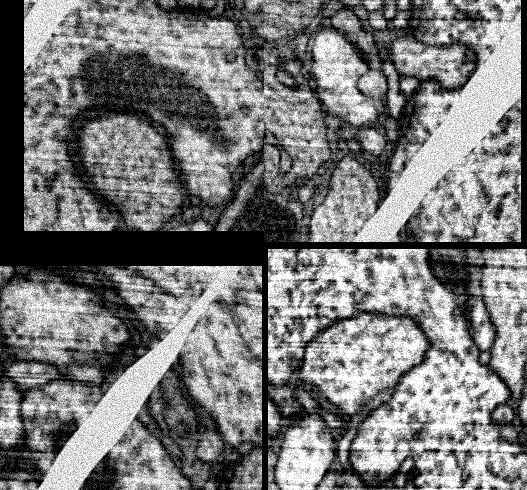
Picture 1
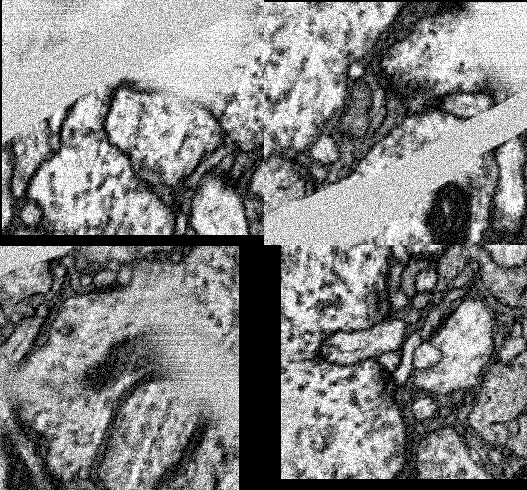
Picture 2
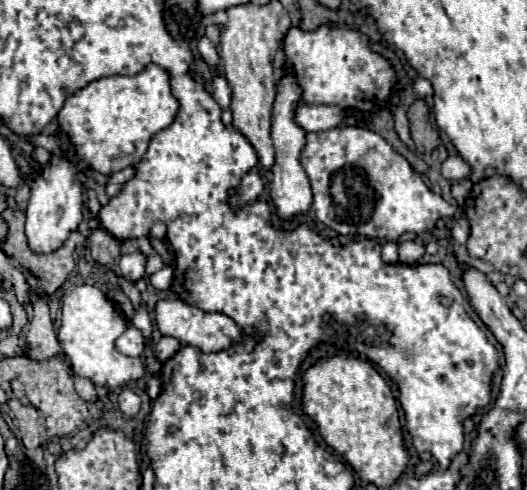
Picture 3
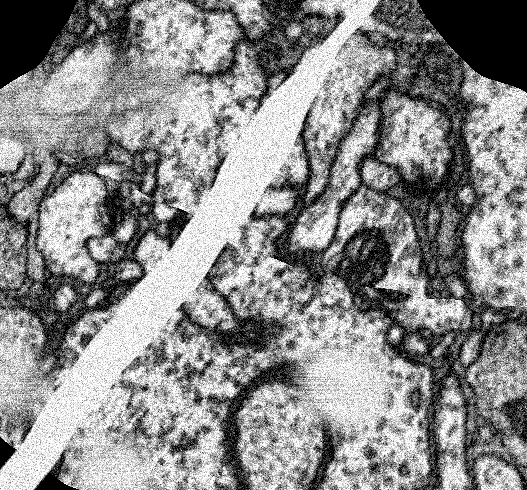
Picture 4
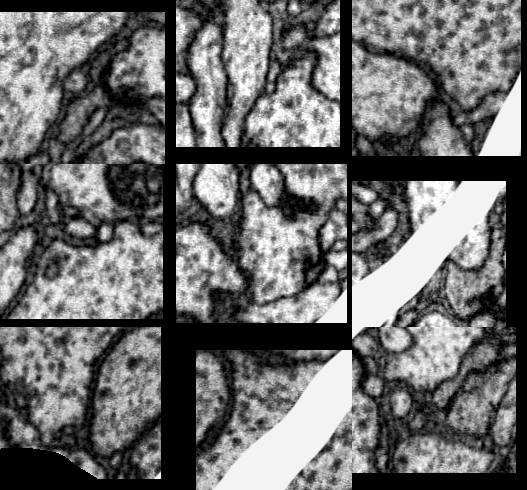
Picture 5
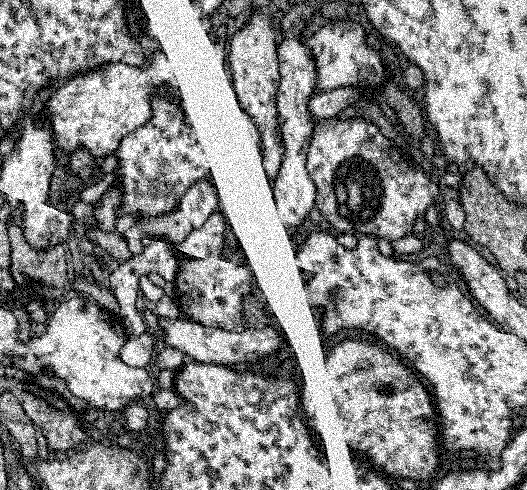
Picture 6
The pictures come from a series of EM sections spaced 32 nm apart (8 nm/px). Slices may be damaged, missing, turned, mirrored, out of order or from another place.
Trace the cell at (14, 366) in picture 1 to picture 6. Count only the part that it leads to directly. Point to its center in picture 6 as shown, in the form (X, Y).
(321, 106)

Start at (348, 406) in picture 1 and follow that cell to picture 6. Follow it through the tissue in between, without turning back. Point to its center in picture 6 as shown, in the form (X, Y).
(95, 111)

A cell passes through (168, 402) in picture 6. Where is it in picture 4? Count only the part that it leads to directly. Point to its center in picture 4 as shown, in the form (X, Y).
(95, 300)

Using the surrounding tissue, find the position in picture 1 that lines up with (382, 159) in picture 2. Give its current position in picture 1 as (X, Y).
(150, 453)

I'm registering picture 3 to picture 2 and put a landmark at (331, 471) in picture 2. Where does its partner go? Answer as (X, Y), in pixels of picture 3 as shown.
(214, 477)

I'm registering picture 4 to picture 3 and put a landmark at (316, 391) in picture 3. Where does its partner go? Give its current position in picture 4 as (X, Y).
(258, 409)

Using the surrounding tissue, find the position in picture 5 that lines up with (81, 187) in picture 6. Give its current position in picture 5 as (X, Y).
(371, 189)

